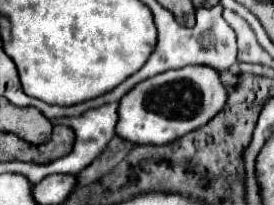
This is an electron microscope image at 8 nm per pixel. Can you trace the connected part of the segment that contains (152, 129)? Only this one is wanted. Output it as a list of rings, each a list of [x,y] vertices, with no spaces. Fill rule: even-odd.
[[[179,68],[137,84],[119,102],[117,134],[135,144],[167,144],[179,140],[187,132],[205,126],[217,116],[229,96],[229,88],[221,82],[215,68]]]

